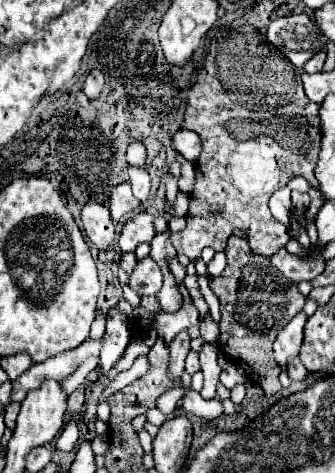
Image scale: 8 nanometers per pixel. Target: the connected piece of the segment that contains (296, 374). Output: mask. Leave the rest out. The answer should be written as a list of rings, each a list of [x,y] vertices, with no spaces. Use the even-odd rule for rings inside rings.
[[[296,356],[296,358],[290,358],[290,362],[288,362],[288,366],[286,366],[286,372],[288,372],[288,376],[290,376],[292,380],[302,380],[308,370],[306,370],[304,364],[300,362],[300,358]]]

